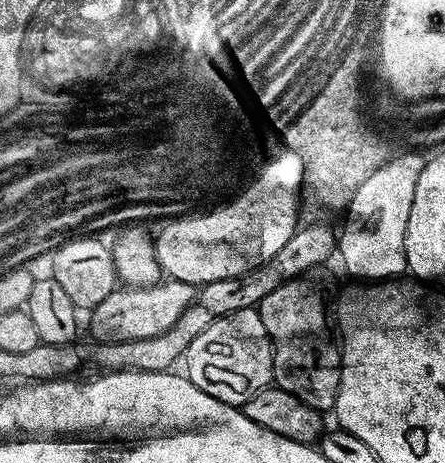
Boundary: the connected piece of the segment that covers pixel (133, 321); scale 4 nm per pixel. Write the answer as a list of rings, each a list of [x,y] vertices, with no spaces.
[[[172,278],[156,282],[150,287],[119,286],[89,312],[90,331],[94,334],[91,336],[100,343],[140,341],[143,337],[156,337],[180,321],[180,313],[192,305],[195,294],[195,284],[181,283]]]

